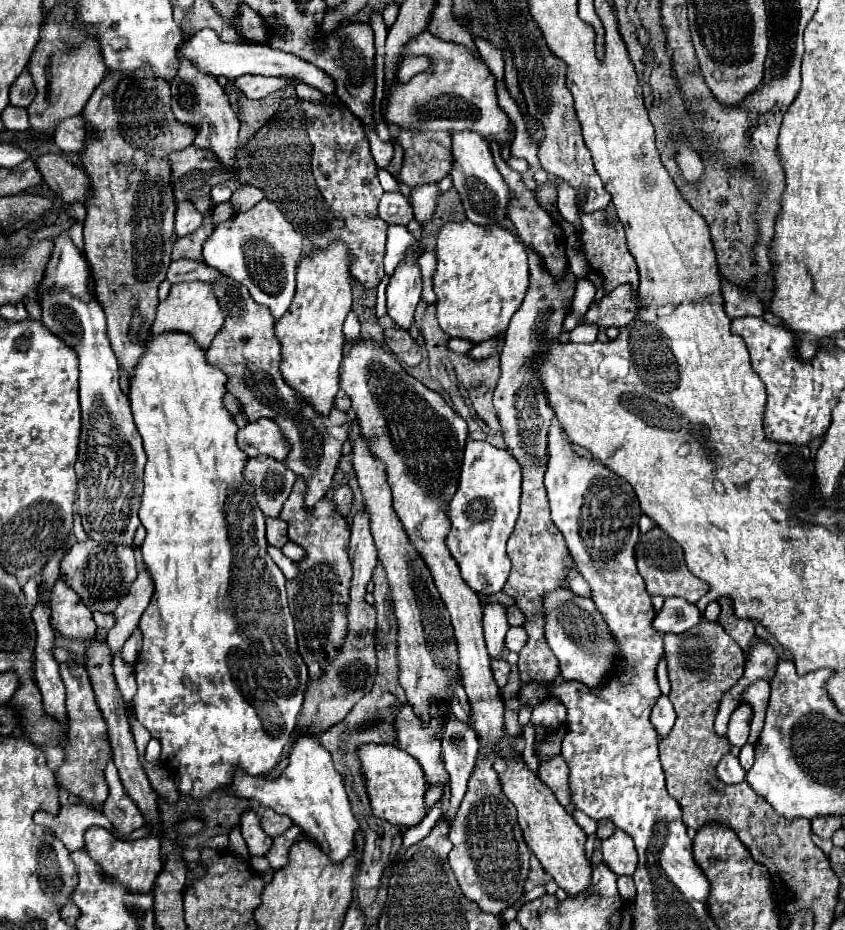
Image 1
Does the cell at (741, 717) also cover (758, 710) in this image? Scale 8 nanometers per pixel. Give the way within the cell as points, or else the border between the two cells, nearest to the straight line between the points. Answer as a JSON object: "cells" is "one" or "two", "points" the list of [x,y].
{"cells":"two","points":[[744,702],[748,703],[748,706],[752,707],[752,721],[750,726],[748,742]]}

